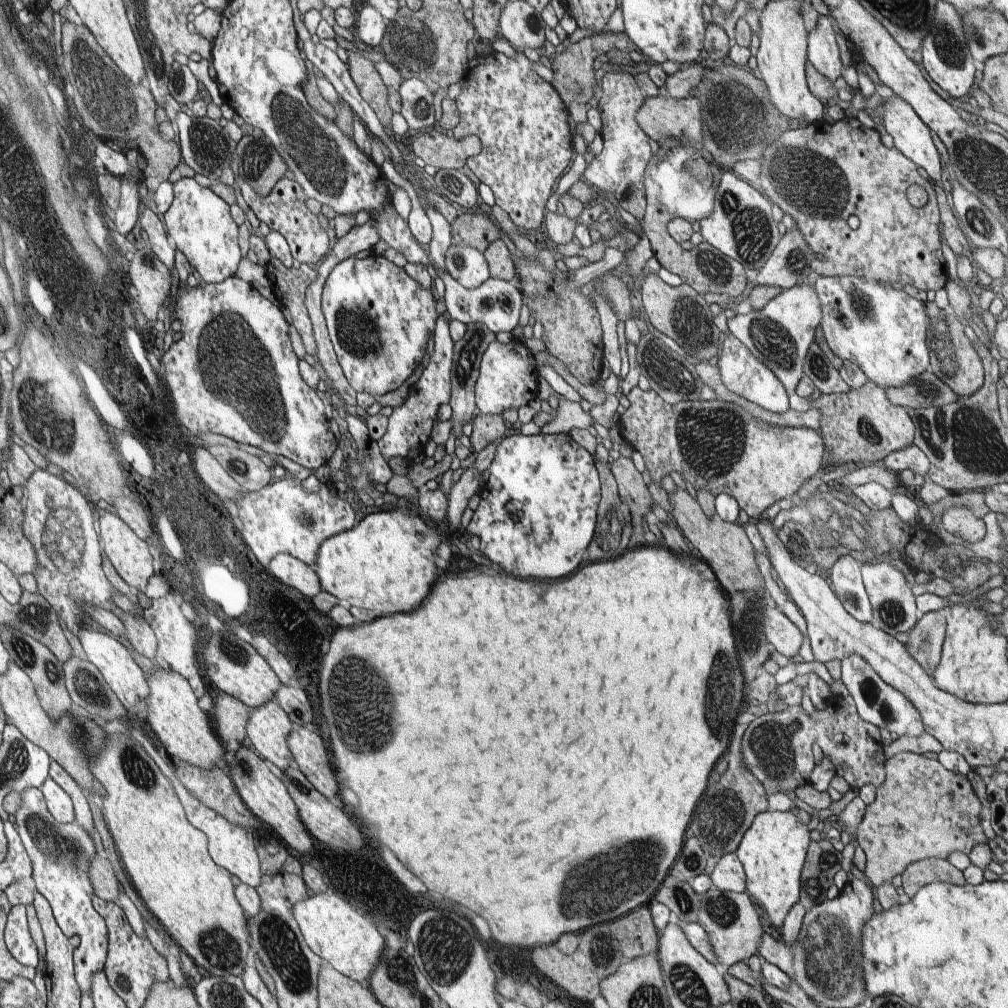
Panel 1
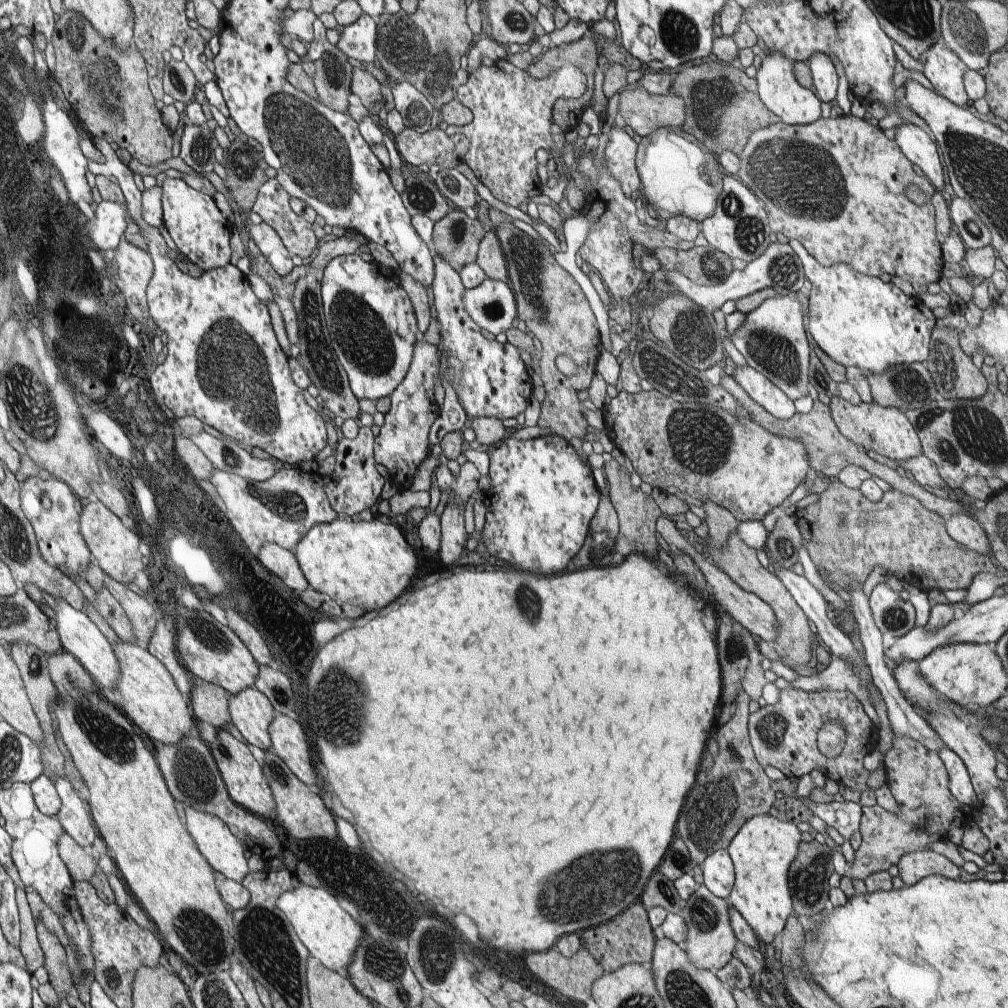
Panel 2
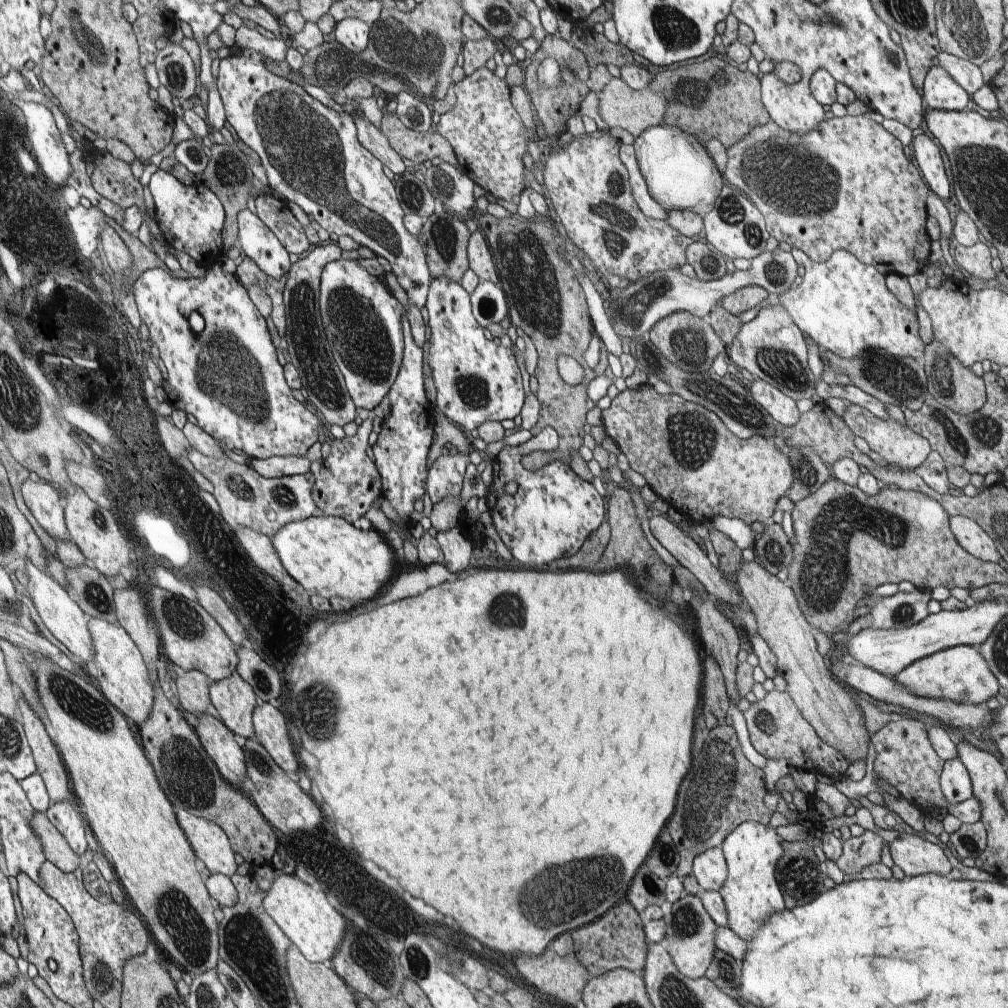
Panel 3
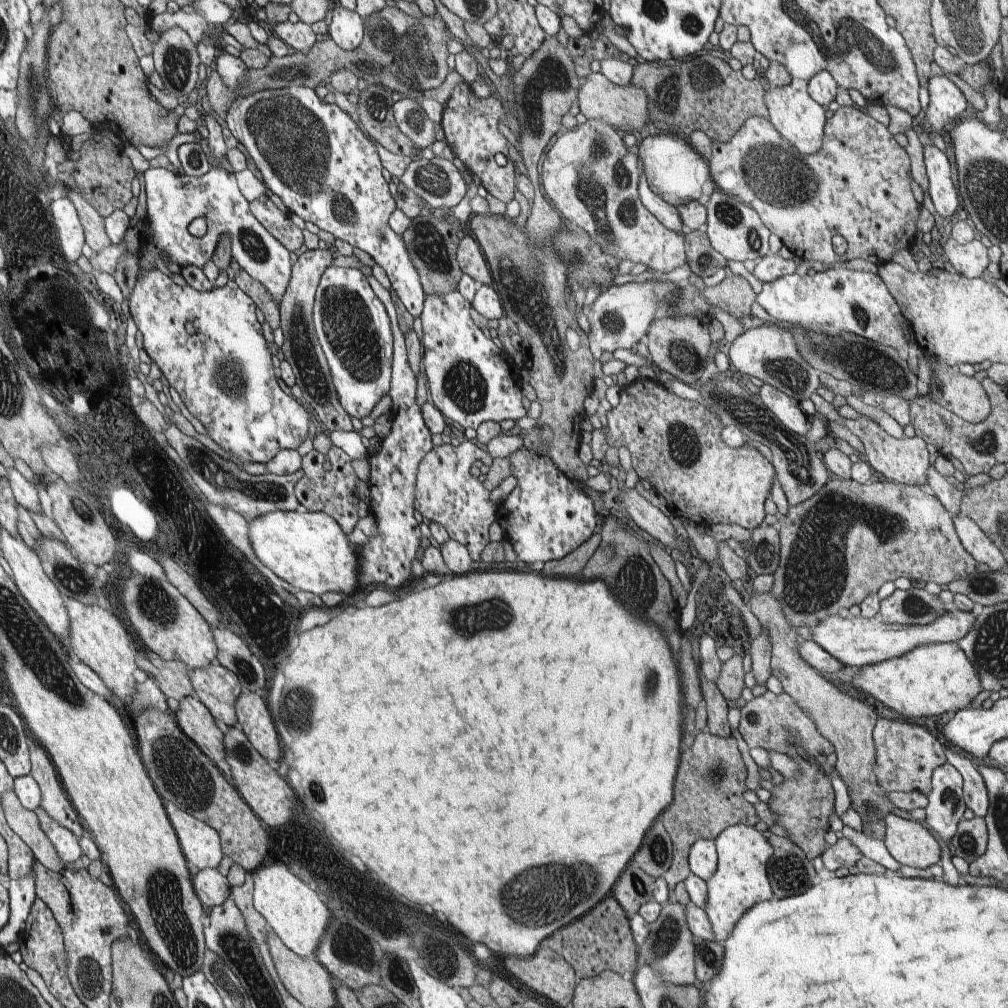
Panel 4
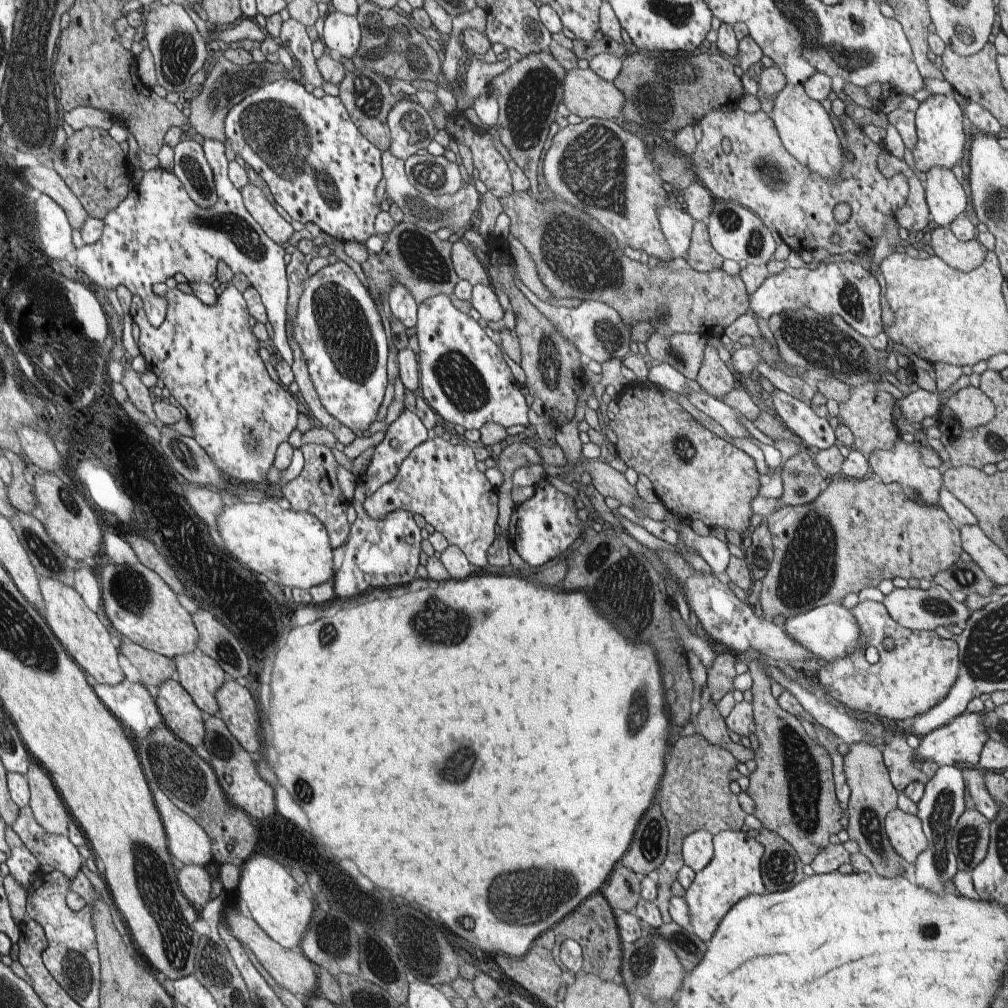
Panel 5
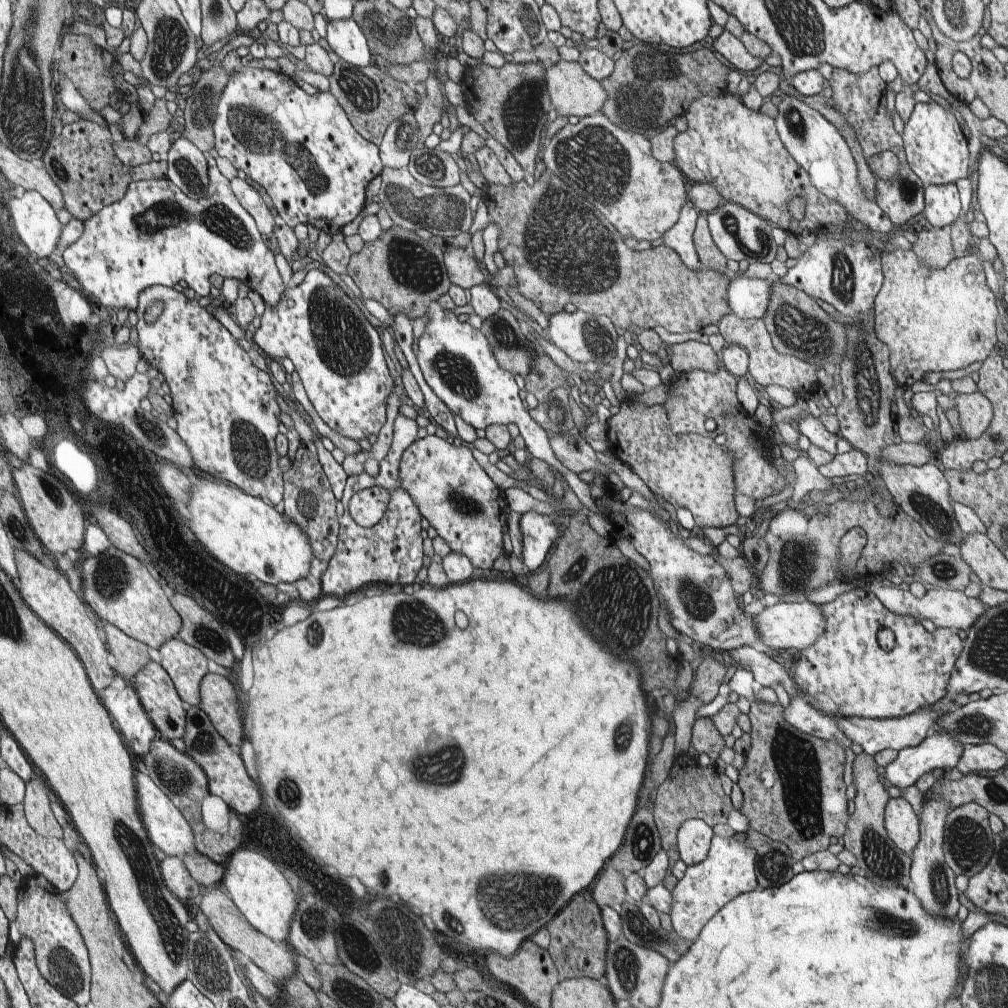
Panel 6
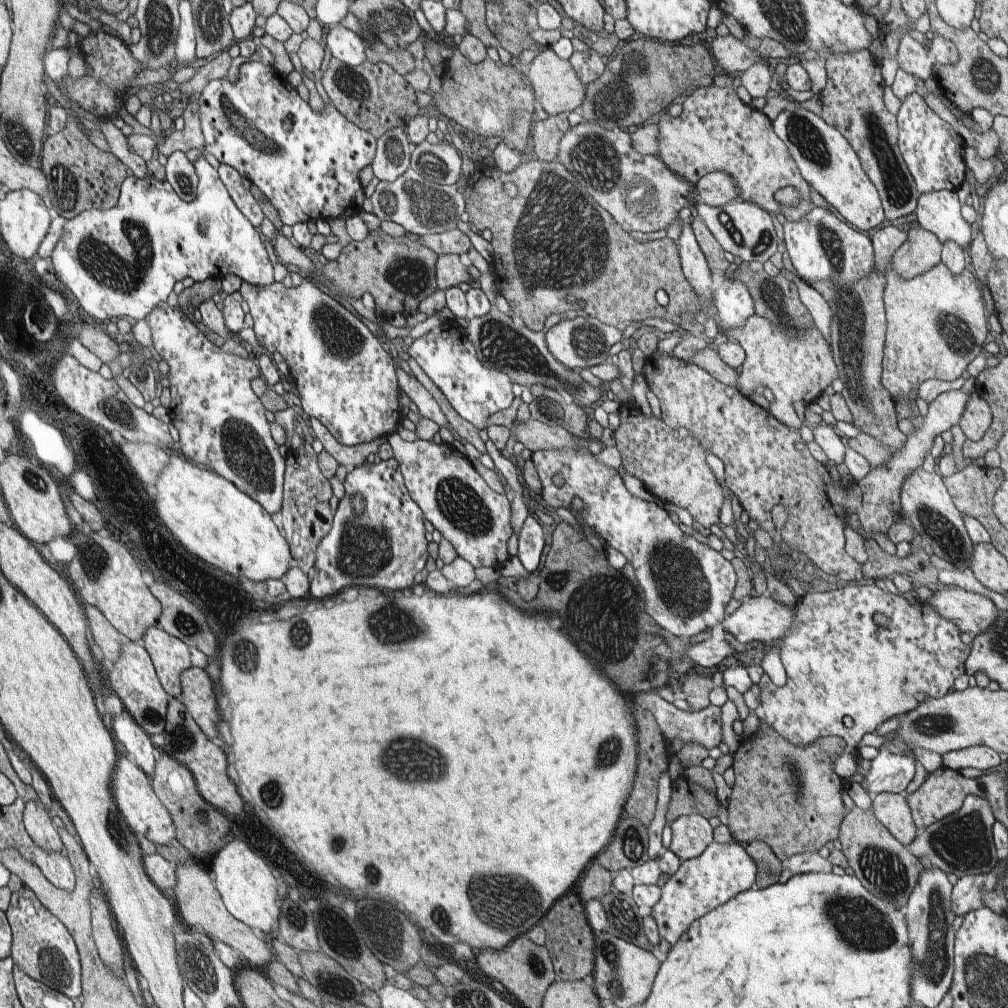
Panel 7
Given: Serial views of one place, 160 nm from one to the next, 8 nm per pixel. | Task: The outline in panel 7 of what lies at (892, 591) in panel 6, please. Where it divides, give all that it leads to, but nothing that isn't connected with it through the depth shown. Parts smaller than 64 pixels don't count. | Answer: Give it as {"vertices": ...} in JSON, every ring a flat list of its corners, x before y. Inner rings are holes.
{"vertices":[[946,586,933,592,927,602,932,602,934,612,938,610,944,620,954,622,961,632,973,637,986,632,1000,614,1000,610,989,598,960,587]]}

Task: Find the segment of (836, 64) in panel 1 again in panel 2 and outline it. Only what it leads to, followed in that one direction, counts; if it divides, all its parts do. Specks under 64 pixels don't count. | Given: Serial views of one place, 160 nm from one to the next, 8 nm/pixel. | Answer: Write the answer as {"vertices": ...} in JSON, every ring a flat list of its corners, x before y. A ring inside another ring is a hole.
{"vertices":[[814,53,808,60,813,76,813,91,821,100,833,104,835,102,838,74,832,60,827,54]]}

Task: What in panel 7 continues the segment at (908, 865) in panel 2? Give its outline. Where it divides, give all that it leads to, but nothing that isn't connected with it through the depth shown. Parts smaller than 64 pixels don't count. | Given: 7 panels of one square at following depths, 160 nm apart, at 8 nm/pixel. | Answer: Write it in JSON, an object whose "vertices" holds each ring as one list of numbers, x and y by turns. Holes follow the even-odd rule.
{"vertices":[[880,793,871,799,875,817,890,831,900,844,908,847,916,838,916,829,910,805,905,794]]}

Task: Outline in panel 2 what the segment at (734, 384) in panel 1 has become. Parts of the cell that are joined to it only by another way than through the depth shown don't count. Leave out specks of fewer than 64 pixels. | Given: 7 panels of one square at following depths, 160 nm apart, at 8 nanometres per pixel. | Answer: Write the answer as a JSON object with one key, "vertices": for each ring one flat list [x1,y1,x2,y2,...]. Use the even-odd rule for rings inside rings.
{"vertices":[[736,365,731,372,734,380,750,395,750,398,763,406,774,417,788,420,794,416,796,408,793,400,790,400,763,374,756,372,750,365]]}

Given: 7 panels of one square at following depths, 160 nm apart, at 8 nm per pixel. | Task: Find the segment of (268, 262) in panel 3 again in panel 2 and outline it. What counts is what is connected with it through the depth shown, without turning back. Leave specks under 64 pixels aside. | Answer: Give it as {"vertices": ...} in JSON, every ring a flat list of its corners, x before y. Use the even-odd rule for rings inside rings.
{"vertices":[[262,222,261,224,250,224,250,236,254,238,261,250,261,253,267,258,272,268,284,276,288,274,294,267,292,264,292,254,288,254,289,250,284,246,282,239,278,233]]}

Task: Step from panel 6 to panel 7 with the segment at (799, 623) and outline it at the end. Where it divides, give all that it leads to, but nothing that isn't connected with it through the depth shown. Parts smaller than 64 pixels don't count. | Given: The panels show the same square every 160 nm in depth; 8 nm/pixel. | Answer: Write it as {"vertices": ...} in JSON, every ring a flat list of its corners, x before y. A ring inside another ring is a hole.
{"vertices":[[772,596,751,597,748,602,742,602,736,612,728,615,722,625,726,632,732,633,742,644,760,640,765,644,777,645,795,626,795,610,772,599]]}

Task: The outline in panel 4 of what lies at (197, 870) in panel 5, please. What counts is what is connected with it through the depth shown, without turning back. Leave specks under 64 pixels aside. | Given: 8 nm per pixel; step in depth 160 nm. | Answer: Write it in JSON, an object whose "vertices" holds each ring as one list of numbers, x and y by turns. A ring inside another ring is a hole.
{"vertices":[[202,869,192,878,192,884,202,904,210,909,224,904,231,896,229,880,218,869]]}

